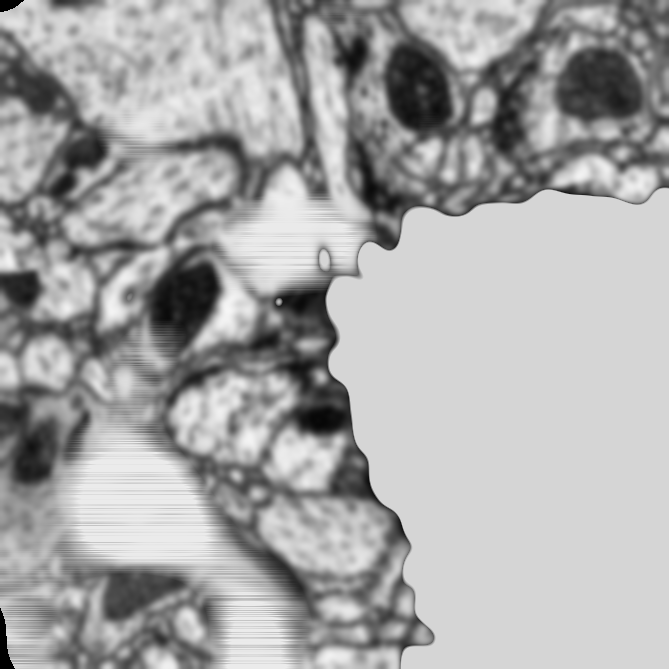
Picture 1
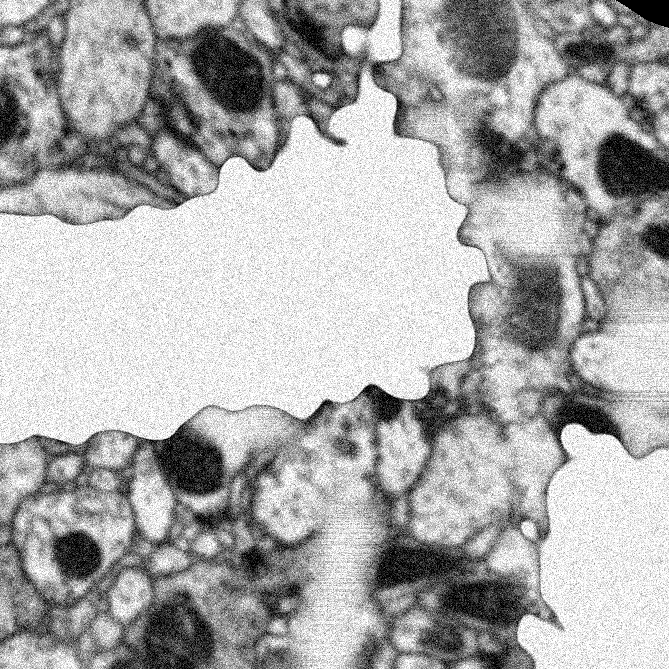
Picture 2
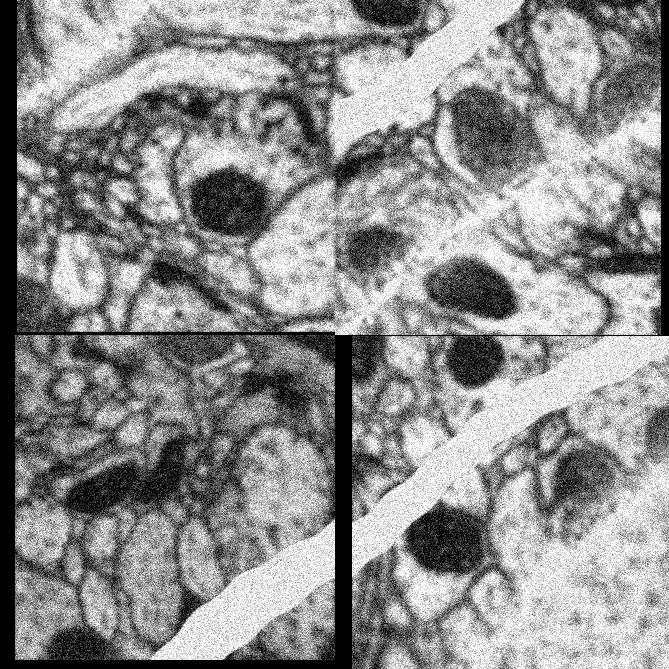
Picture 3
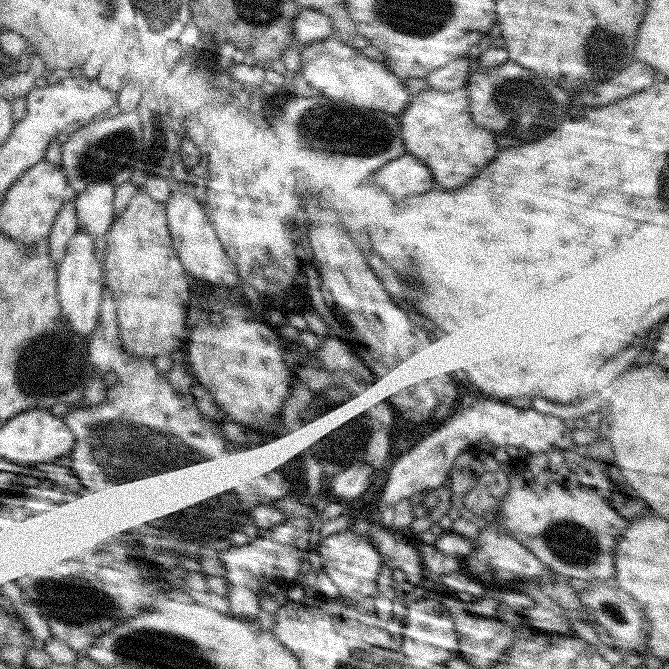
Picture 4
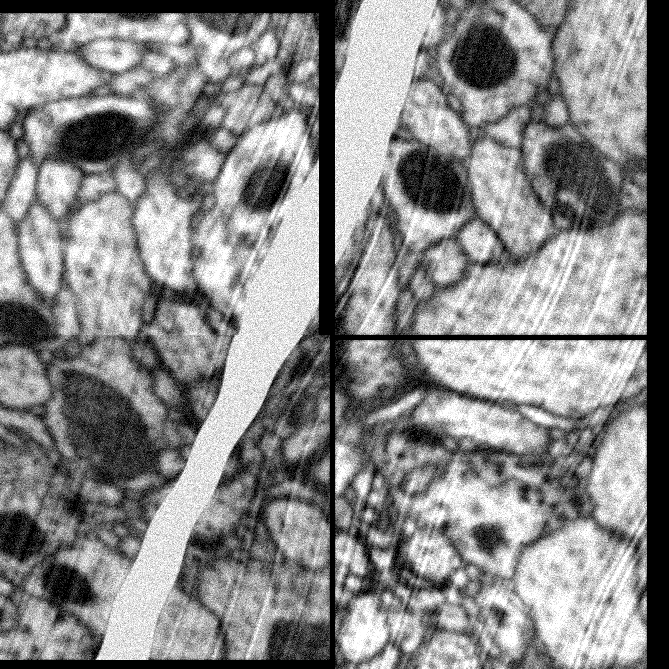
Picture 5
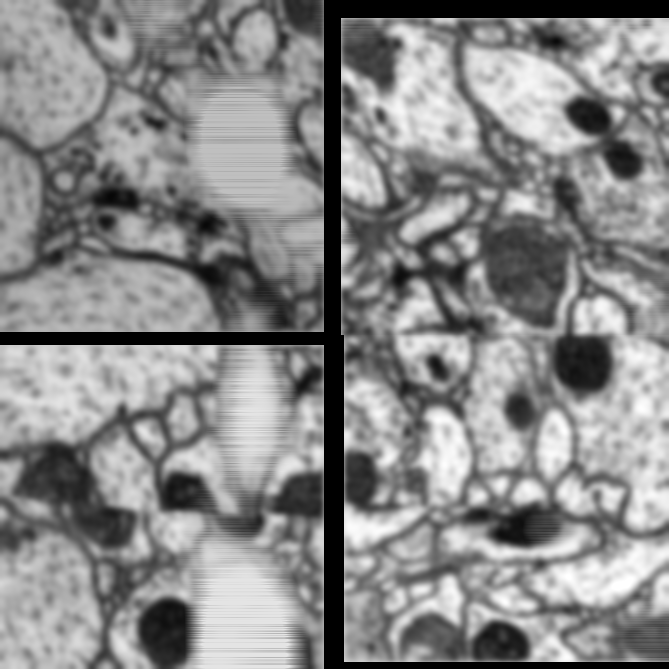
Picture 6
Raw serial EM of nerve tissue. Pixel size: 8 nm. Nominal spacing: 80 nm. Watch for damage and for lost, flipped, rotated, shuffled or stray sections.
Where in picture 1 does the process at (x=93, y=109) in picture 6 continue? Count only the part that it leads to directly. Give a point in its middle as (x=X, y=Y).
(x=481, y=2)

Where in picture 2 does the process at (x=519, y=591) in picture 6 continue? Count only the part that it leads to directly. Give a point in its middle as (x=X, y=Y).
(x=414, y=668)

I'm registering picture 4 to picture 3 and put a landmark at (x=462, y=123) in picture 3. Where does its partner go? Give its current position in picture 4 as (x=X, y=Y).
(x=109, y=455)

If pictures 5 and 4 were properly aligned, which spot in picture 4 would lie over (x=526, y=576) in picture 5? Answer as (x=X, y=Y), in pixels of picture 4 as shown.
(x=624, y=570)

